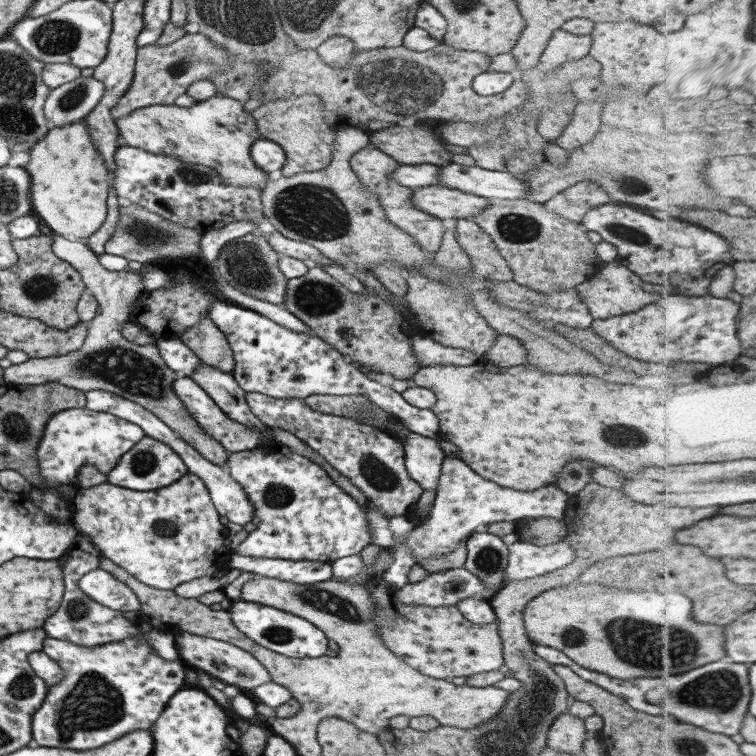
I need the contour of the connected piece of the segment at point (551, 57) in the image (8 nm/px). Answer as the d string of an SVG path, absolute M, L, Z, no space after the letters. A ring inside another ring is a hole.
M560 28L555 29L535 68L539 68L541 72L551 72L551 70L559 68L563 62L583 58L588 54L589 48L591 48L591 34L575 36Z

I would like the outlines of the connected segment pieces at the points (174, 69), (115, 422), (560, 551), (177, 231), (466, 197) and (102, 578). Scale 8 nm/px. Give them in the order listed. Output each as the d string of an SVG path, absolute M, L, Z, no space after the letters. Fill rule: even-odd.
M186 33L168 45L141 46L136 50L134 71L127 90L121 94L117 104L111 108L111 117L125 118L127 114L151 105L173 105L175 97L185 93L187 85L195 80L207 79L209 75L229 69L231 56L209 42L207 36L199 33Z
M72 408L57 411L45 423L41 439L37 445L37 462L41 485L32 486L39 496L40 504L34 504L45 516L57 524L73 524L69 500L57 495L57 486L71 486L76 489L77 470L90 465L97 468L99 474L111 471L119 457L137 442L144 438L142 430L132 422L117 418L106 412L97 412L83 408Z
M517 540L508 546L508 561L505 562L501 580L507 583L541 576L567 566L571 560L573 549L565 544L565 540L541 546Z
M122 202L119 208L119 221L113 235L104 244L104 252L113 256L135 260L142 265L152 264L157 258L195 258L201 255L199 250L200 231L198 229L185 229L180 225L165 221L141 206Z
M438 185L413 187L411 190L410 206L441 222L477 215L477 212L490 204L489 199Z
M93 569L77 579L77 588L97 604L123 612L139 612L140 604L133 591L109 571Z

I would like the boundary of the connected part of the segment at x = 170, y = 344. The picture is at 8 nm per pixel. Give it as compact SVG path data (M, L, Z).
M177 337L156 339L157 350L165 366L174 373L181 372L184 377L193 374L200 360Z

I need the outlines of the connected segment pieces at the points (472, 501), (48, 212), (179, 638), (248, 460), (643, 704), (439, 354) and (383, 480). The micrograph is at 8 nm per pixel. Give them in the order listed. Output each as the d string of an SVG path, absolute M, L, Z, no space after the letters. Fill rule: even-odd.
M444 457L429 519L415 525L407 533L407 550L415 564L423 558L443 556L457 548L459 540L465 540L471 533L485 532L490 522L512 521L525 518L549 517L561 519L568 495L561 492L554 483L537 490L518 491L505 488L475 474L465 462Z
M77 121L62 127L49 129L42 139L32 146L30 143L10 143L9 154L16 152L29 153L29 162L24 166L25 173L29 176L30 186L28 200L31 213L41 220L54 235L71 240L91 237L105 221L106 197L108 194L109 178L104 161L97 154L84 121Z
M186 632L173 634L173 638L177 655L182 664L196 672L208 674L214 680L221 681L225 685L236 686L241 691L271 682L265 668L261 667L261 664L251 654L248 654L245 650L237 649L237 646Z
M271 441L251 450L230 453L225 469L241 486L253 506L255 529L237 544L235 553L253 558L281 558L281 560L319 560L328 562L360 552L371 543L365 512L339 486L333 484L328 474L304 456L291 452L283 444Z
M533 645L532 650L540 658L553 665L568 667L582 680L595 684L603 690L622 698L631 708L651 716L677 716L677 720L695 725L709 732L735 736L744 728L744 720L750 713L752 686L748 664L723 659L719 662L701 666L683 676L663 676L663 678L635 678L619 680L606 675L586 670L574 664L565 654L557 650Z
M412 336L411 352L417 358L417 366L469 366L480 361L480 358L457 348L441 346L439 343L425 337Z
M245 392L244 397L251 413L263 425L285 430L307 444L359 488L368 502L373 502L385 517L404 516L416 504L422 488L409 478L403 446L395 436L358 424L355 419L321 414L305 406L299 398L271 398L255 392Z

